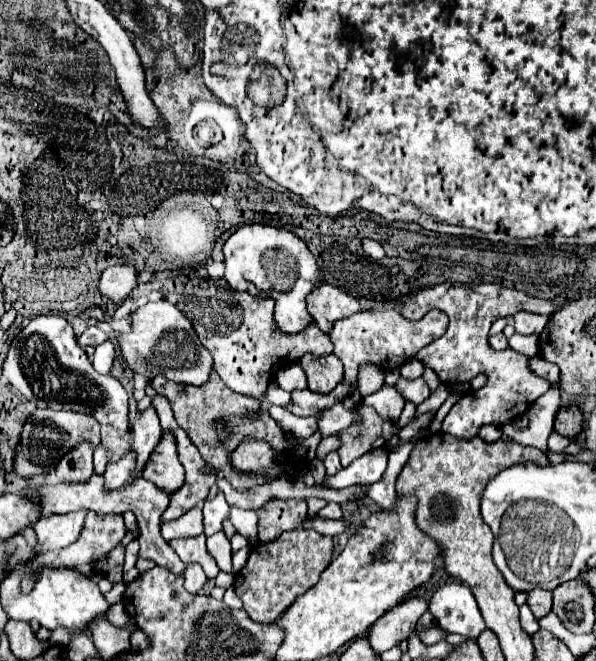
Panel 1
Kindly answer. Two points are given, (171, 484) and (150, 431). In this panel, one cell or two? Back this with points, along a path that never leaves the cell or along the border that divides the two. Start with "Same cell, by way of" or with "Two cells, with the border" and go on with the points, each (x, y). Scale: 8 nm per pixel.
Two cells, with the border (142, 477), (144, 465), (147, 465), (147, 462), (149, 461), (151, 454), (159, 445), (159, 442), (161, 441), (164, 432)

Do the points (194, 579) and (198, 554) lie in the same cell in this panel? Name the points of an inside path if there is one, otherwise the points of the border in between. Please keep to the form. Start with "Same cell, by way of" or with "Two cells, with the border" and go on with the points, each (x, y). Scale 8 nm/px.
Two cells, with the border (186, 565), (192, 563), (199, 564), (199, 566), (201, 566), (201, 568), (203, 569), (203, 572), (205, 572), (205, 576), (207, 576), (208, 579)

